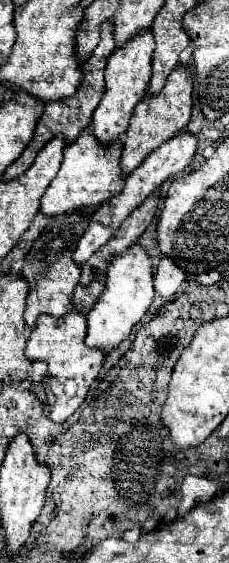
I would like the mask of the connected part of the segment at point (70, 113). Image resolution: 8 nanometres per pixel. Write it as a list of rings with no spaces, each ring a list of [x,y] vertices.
[[[107,20],[107,22],[101,24],[101,40],[99,40],[97,48],[89,56],[89,60],[83,64],[83,84],[81,84],[81,88],[77,90],[73,100],[67,100],[65,104],[45,104],[45,112],[37,122],[37,130],[35,130],[33,140],[49,142],[53,136],[61,134],[61,136],[65,136],[65,142],[71,144],[91,124],[93,110],[97,108],[97,104],[99,104],[99,100],[103,96],[103,88],[105,88],[103,68],[105,68],[107,56],[111,54],[111,48],[115,48],[115,44],[113,44],[113,22]]]

